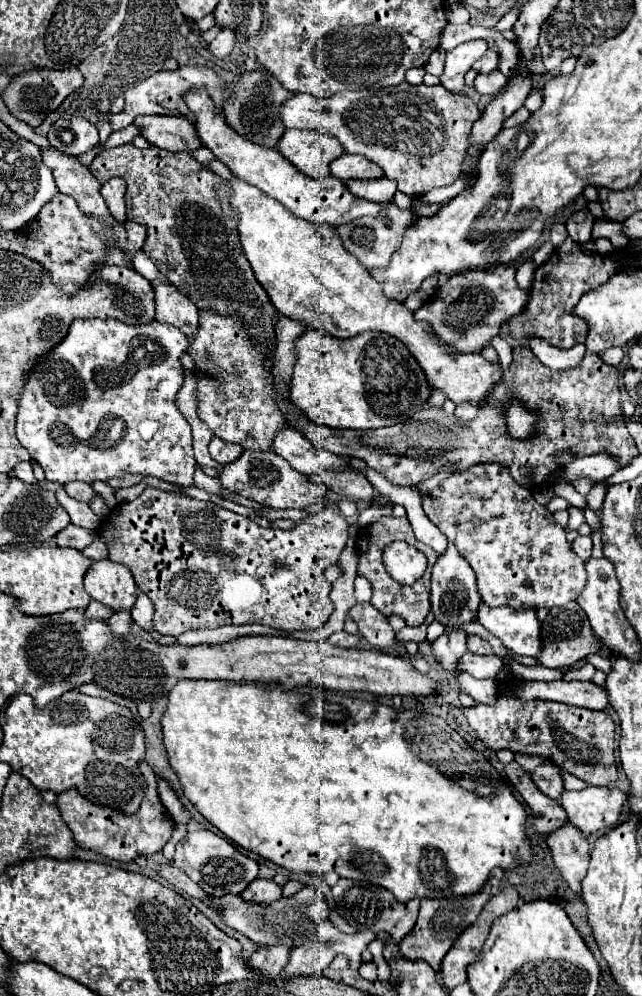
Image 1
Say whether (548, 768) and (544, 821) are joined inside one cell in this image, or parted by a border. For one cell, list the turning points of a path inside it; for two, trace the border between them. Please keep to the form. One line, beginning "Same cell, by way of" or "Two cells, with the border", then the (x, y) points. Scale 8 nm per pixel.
Two cells, with the border (532, 774), (535, 786), (545, 796), (552, 799), (560, 799)

